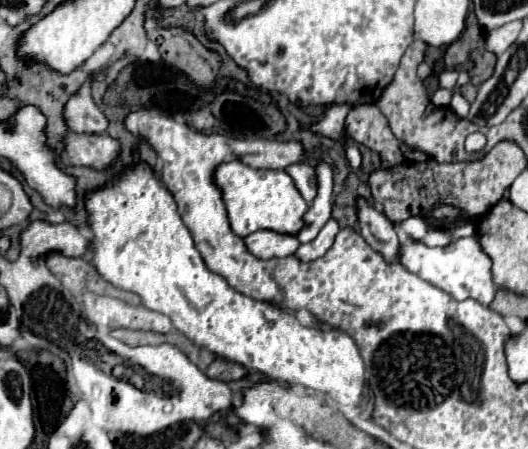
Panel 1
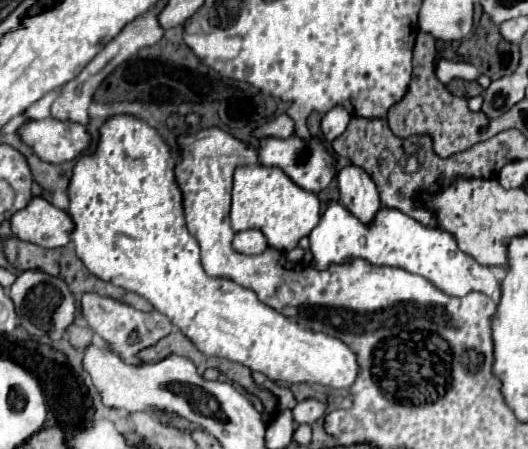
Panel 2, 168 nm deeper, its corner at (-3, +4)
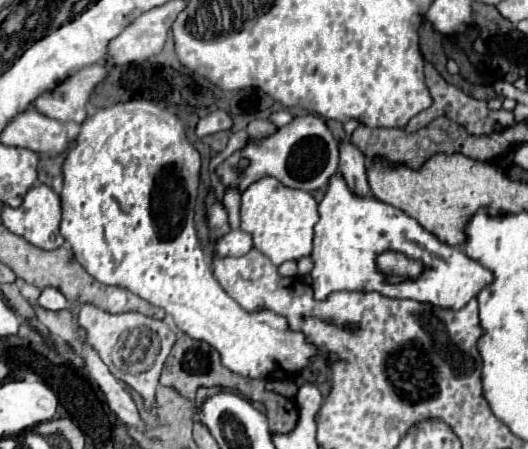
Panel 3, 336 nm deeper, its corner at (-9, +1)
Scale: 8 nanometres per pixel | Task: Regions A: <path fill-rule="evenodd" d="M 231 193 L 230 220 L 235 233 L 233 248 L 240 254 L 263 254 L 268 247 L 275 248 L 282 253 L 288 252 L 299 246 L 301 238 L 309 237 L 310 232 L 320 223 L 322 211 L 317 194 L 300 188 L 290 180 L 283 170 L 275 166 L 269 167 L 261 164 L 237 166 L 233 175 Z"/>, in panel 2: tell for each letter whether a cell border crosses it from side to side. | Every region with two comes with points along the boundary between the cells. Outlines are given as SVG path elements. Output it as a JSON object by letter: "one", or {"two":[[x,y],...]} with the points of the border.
{"A":{"two":[[235,233],[243,229],[256,228],[266,238],[269,246]]}}

